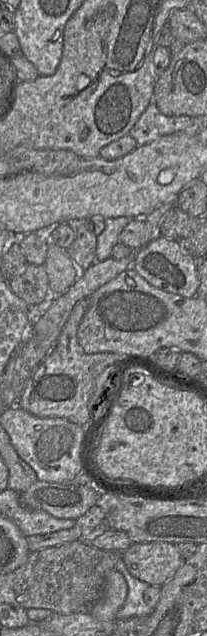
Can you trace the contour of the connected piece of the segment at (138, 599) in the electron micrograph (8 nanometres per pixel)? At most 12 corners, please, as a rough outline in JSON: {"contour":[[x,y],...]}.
{"contour":[[122,553],[115,569],[128,586],[116,618],[149,616],[143,593],[150,585],[130,574]]}

